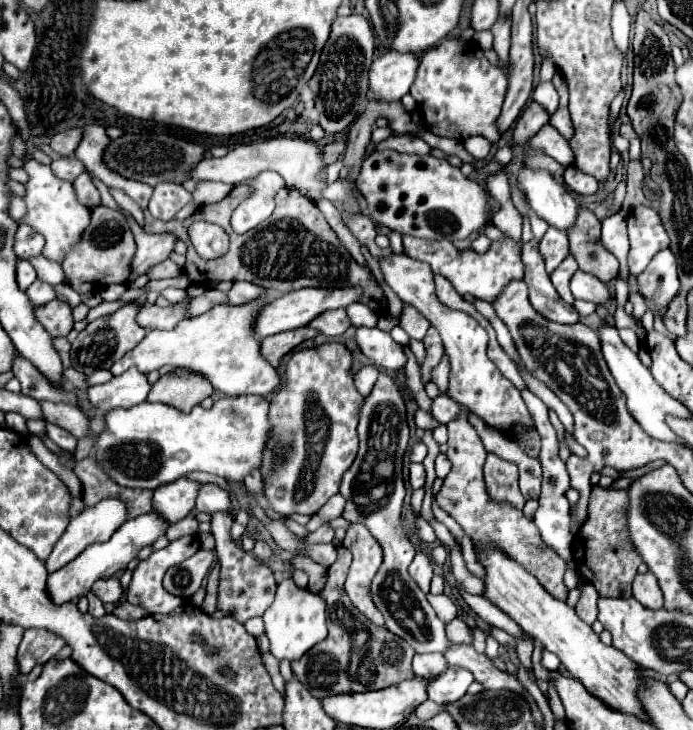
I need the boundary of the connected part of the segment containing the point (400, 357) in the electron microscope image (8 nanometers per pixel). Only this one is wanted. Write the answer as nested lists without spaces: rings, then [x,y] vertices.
[[[357,328],[357,344],[361,352],[377,366],[387,372],[403,370],[407,356],[401,344],[397,344],[389,332],[379,328]]]

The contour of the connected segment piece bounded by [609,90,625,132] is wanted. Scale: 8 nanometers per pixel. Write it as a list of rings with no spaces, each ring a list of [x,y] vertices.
[[[622,90],[616,98],[613,100],[611,107],[610,107],[610,119],[609,119],[609,126],[610,131],[614,131],[615,125],[618,121],[620,110],[623,106],[625,99],[625,92]]]

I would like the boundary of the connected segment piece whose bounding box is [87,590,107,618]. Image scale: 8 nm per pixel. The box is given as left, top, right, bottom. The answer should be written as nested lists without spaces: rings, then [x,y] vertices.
[[[89,590],[87,592],[87,598],[89,598],[89,612],[95,616],[95,618],[101,618],[101,616],[105,616],[107,612],[105,612],[105,608],[103,608],[103,602]]]

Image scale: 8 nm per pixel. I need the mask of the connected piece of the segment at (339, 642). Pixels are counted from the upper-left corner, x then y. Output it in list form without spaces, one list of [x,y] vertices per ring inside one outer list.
[[[339,546],[337,554],[339,558],[335,560],[335,566],[329,566],[327,582],[319,590],[319,596],[325,600],[327,606],[329,636],[317,646],[313,646],[299,662],[291,664],[295,678],[303,686],[307,686],[307,690],[311,690],[311,694],[319,700],[345,692],[381,690],[399,684],[399,680],[415,678],[411,670],[411,660],[415,656],[415,650],[403,638],[391,634],[387,628],[369,622],[349,602],[343,590],[343,582],[347,578],[351,564],[351,552],[345,546]]]

